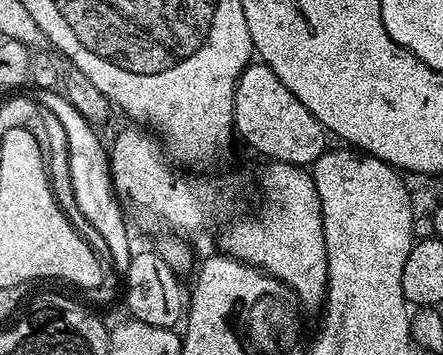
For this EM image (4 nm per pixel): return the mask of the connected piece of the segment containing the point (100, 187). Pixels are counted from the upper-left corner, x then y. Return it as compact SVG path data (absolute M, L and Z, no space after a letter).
M38 88L33 97L50 115L57 117L63 127L67 135L68 164L71 166L71 185L75 188L75 201L83 217L87 217L87 221L91 221L91 225L95 225L95 229L102 235L107 249L111 249L114 270L118 270L117 273L123 275L130 267L133 248L131 249L129 231L121 209L122 200L113 189L113 175L106 144L103 145L98 130L92 127L58 90Z

